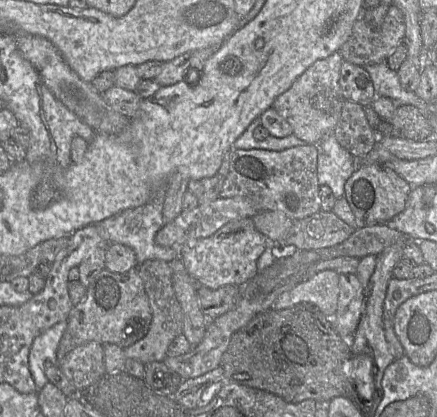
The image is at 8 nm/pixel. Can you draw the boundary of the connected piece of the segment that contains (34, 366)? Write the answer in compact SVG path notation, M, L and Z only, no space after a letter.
M62 321L36 337L29 353L29 369L38 390L42 389L49 381L44 373L44 364L49 361L58 365L57 350L60 340L68 325Z

